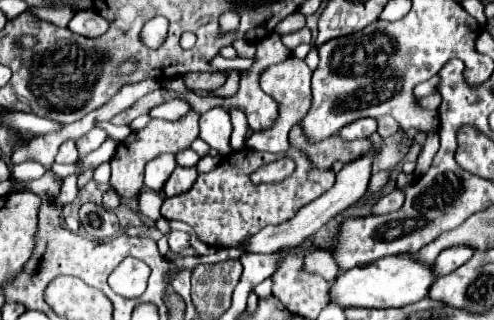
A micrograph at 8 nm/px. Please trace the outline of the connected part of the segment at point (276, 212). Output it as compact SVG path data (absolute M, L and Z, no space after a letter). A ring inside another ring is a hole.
M290 147L286 153L262 153L262 151L252 151L252 149L240 149L234 151L232 155L224 157L220 165L210 171L198 175L194 187L182 195L164 199L162 203L162 217L164 219L178 219L188 223L198 239L210 247L234 247L236 243L252 237L266 225L280 225L294 217L294 213L320 197L326 189L334 185L336 173L334 171L316 171L310 167L310 161L294 147ZM278 159L292 159L296 163L296 169L292 175L282 179L280 183L262 183L254 185L250 181L250 173L256 171L262 165L274 163Z

